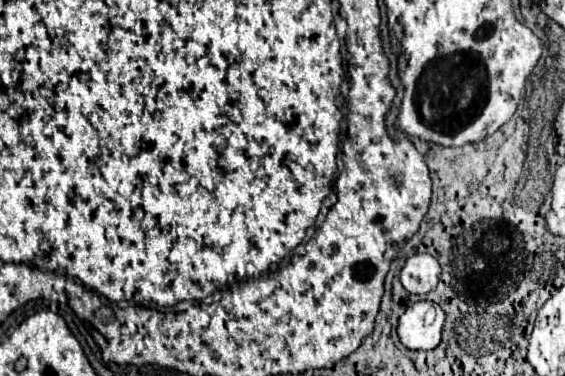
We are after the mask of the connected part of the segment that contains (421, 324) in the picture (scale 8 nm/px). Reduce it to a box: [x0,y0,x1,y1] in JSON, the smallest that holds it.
[398,302,446,350]

